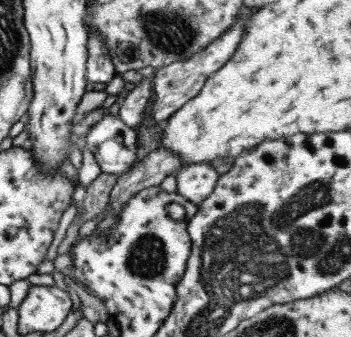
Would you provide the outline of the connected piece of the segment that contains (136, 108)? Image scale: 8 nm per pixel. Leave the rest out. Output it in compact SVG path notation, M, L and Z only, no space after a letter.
M147 79L130 85L120 100L118 119L130 129L137 129L144 119L146 108L152 100L151 82Z

